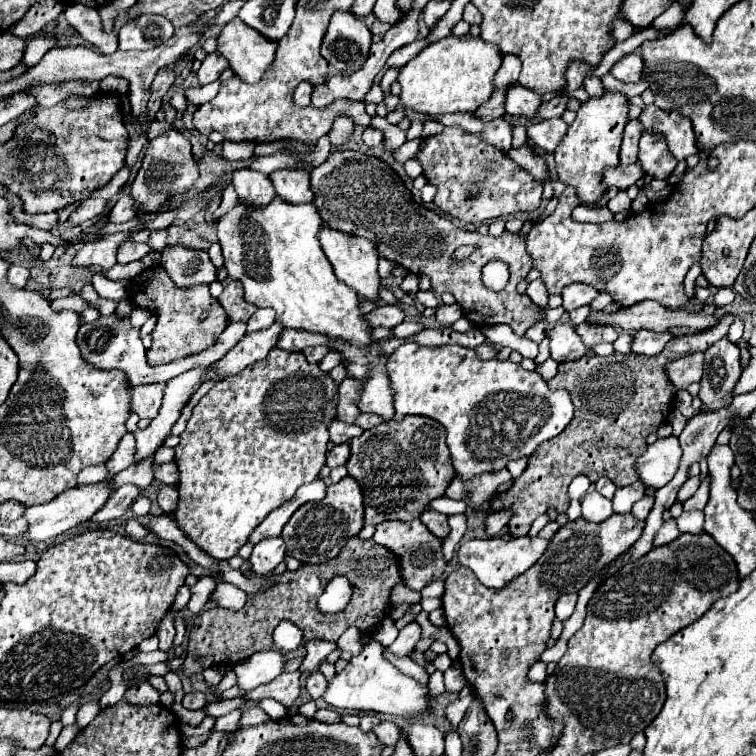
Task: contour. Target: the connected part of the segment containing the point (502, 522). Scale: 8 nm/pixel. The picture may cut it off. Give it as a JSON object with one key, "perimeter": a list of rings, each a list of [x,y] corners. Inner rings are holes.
{"perimeter":[[[498,511],[498,513],[492,513],[486,517],[486,531],[490,537],[498,535],[510,521],[510,511]]]}

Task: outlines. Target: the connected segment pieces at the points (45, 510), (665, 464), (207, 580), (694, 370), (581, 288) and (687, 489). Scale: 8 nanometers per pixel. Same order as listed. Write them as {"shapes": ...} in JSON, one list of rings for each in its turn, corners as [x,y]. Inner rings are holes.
{"shapes":[[[[94,483],[94,485],[76,485],[72,489],[62,491],[60,495],[56,495],[50,503],[42,503],[42,505],[34,505],[34,507],[26,507],[26,519],[30,523],[30,529],[26,533],[26,541],[38,543],[38,541],[48,541],[50,537],[56,537],[84,521],[88,521],[96,511],[100,511],[106,503],[106,499],[112,493],[112,483]]],[[[676,437],[658,439],[656,443],[648,445],[646,451],[636,459],[638,479],[644,483],[646,489],[664,487],[676,475],[680,457],[682,449],[678,447]]],[[[202,577],[194,587],[190,587],[190,591],[192,591],[192,599],[194,599],[194,601],[190,601],[190,603],[192,603],[192,609],[190,609],[190,611],[192,611],[194,615],[200,613],[200,611],[204,609],[204,605],[206,605],[208,597],[212,595],[214,587],[216,587],[216,583],[214,583],[212,577]],[[198,607],[200,607],[200,611],[198,611]]],[[[694,353],[676,359],[674,363],[668,363],[666,373],[678,389],[686,389],[690,383],[698,383],[702,379],[702,369],[704,369],[704,355]]],[[[572,283],[570,287],[564,287],[562,289],[562,307],[566,311],[572,311],[572,309],[578,309],[582,305],[590,305],[594,299],[596,299],[598,291],[594,291],[592,287],[584,285],[584,283]]],[[[692,477],[692,479],[688,479],[688,481],[680,487],[680,491],[678,491],[678,501],[684,503],[686,499],[690,499],[690,497],[696,493],[698,485],[700,485],[700,477]]]]}

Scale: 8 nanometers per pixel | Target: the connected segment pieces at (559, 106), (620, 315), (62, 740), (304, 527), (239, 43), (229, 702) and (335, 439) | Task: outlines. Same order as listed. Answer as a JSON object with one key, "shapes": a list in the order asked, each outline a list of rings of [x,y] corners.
{"shapes":[[[[556,95],[554,99],[542,103],[542,107],[540,107],[534,123],[544,121],[544,119],[552,119],[552,117],[560,117],[566,111],[566,103],[568,103],[568,97],[566,95]]],[[[642,301],[626,309],[618,309],[616,313],[590,313],[590,323],[610,323],[624,331],[668,331],[672,327],[688,327],[692,331],[706,331],[718,323],[718,317],[706,313],[686,313],[682,309],[666,309],[654,301]]],[[[76,723],[63,727],[54,745],[55,750],[63,751],[73,741],[79,731],[80,728]]],[[[350,475],[340,483],[328,487],[328,493],[318,503],[302,505],[282,529],[282,539],[286,543],[286,555],[298,559],[300,563],[328,563],[350,537],[356,537],[364,527],[364,497],[362,489]]],[[[238,17],[220,31],[216,43],[216,53],[226,57],[230,69],[246,83],[258,83],[276,53],[276,43],[246,27]]],[[[222,699],[222,701],[214,701],[210,705],[206,705],[206,715],[208,717],[222,717],[234,709],[238,709],[242,703],[246,703],[244,699]]],[[[332,421],[330,427],[328,427],[328,433],[330,433],[330,441],[334,445],[340,445],[340,443],[348,443],[350,439],[362,435],[362,429],[358,425],[350,425],[350,423],[342,423],[342,421]]]]}

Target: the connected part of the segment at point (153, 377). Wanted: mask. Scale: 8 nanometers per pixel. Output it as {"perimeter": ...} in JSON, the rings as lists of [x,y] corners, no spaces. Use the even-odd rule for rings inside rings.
{"perimeter":[[[100,315],[98,321],[94,321],[92,325],[82,325],[78,331],[78,347],[82,351],[82,357],[92,363],[98,369],[122,369],[124,373],[128,373],[130,383],[132,385],[148,385],[148,383],[166,383],[168,379],[182,375],[194,367],[206,367],[216,363],[218,359],[222,359],[222,355],[226,355],[230,351],[230,347],[234,347],[240,337],[246,333],[246,323],[228,323],[228,327],[224,329],[224,333],[216,339],[216,343],[198,353],[198,355],[188,355],[184,359],[178,359],[174,363],[166,363],[166,365],[158,365],[158,367],[150,367],[144,359],[142,359],[142,339],[140,339],[140,329],[130,325],[130,319],[122,319],[118,315]]]}

